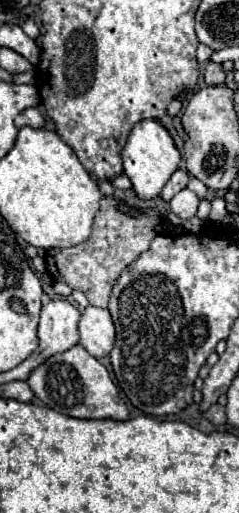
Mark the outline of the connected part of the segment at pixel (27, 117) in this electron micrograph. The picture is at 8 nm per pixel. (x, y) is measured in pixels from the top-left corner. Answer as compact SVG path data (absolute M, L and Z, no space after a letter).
M36 107L24 109L24 111L16 117L16 127L24 127L24 125L34 127L34 129L44 127L44 117L42 117L42 113L40 113Z

